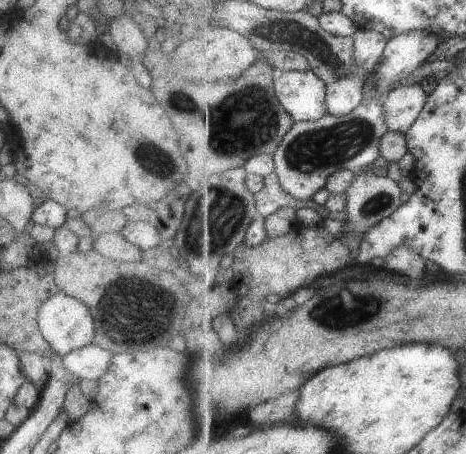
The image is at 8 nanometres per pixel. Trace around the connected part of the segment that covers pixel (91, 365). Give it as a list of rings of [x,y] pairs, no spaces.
[[[94,343],[62,356],[67,371],[82,380],[98,380],[109,370],[111,359],[111,351]]]

